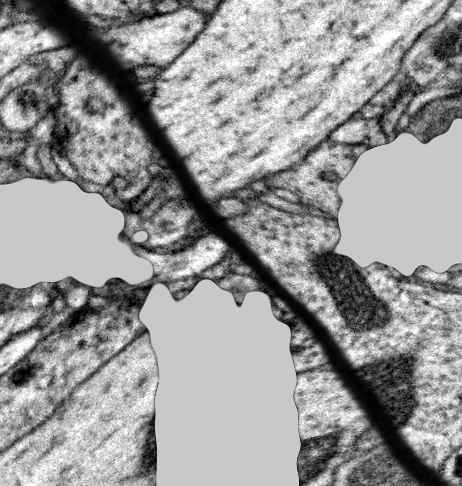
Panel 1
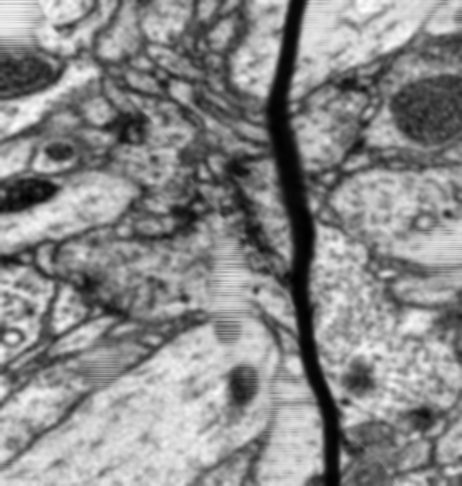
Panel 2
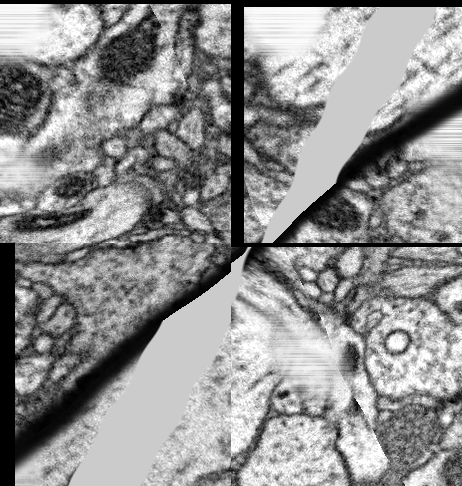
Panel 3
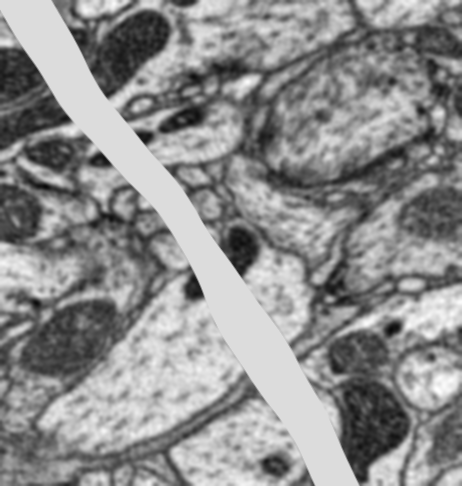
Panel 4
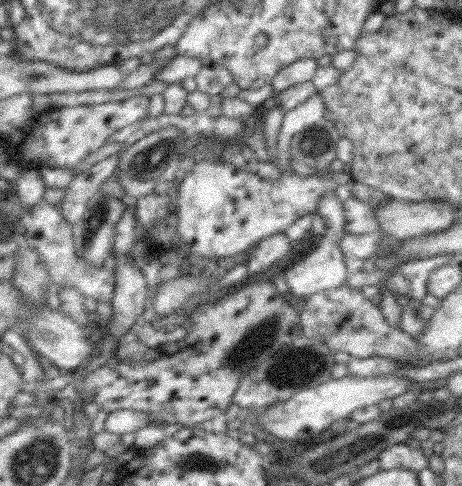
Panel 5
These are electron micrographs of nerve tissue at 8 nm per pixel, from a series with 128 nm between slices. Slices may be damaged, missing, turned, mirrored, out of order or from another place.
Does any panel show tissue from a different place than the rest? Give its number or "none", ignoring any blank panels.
5

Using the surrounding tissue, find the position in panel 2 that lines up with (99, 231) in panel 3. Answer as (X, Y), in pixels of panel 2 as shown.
(118, 204)

